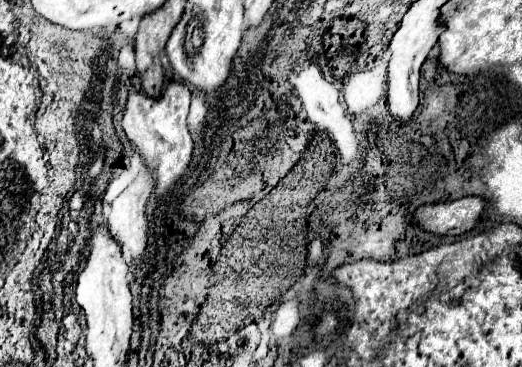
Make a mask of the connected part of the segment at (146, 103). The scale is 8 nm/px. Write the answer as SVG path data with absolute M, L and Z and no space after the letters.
M170 82L156 98L150 98L134 88L128 92L122 128L128 140L132 140L134 146L138 148L140 158L150 166L156 180L154 186L156 194L164 194L166 190L170 190L190 162L192 138L186 124L188 108L190 108L190 88L180 82Z

